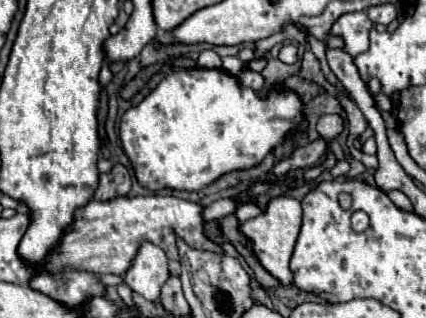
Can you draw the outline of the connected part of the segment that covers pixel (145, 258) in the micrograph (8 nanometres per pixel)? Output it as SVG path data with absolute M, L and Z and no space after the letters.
M145 241L139 245L131 267L125 271L123 281L149 301L159 301L161 285L167 281L167 257L161 247Z

